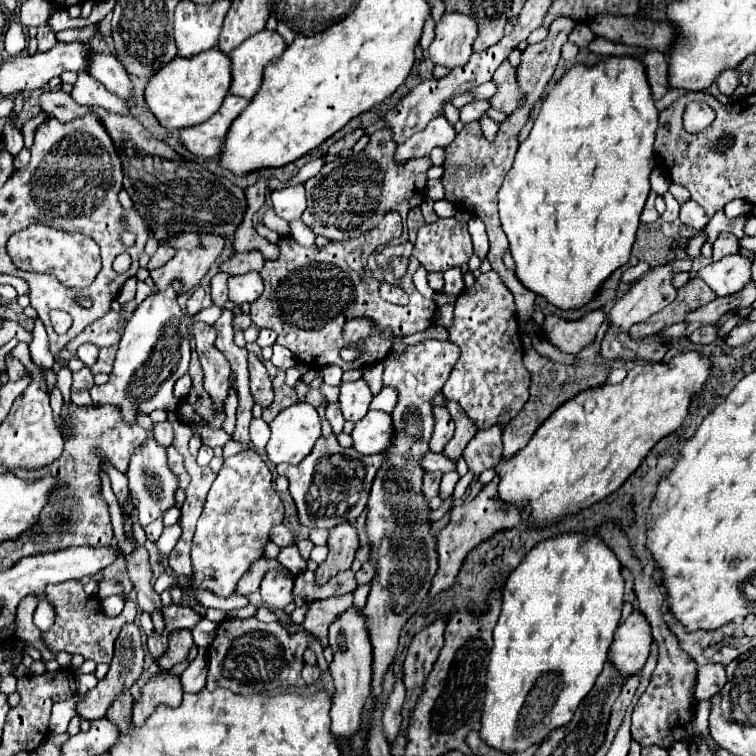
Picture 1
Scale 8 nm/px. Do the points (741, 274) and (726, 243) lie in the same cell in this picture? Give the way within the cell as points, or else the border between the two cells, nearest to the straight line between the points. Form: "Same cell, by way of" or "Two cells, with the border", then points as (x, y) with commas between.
Two cells, with the border (713, 261), (720, 261), (723, 257), (725, 257), (725, 255), (730, 255), (739, 252)

